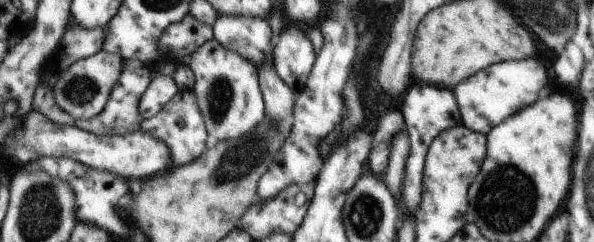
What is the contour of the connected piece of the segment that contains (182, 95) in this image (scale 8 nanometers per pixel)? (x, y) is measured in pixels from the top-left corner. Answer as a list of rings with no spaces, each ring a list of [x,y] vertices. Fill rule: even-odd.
[[[179,90],[162,110],[153,117],[141,120],[141,130],[159,141],[165,142],[169,148],[171,166],[179,167],[195,161],[208,148],[212,140],[207,133],[204,119],[200,114],[195,94],[190,90]]]

